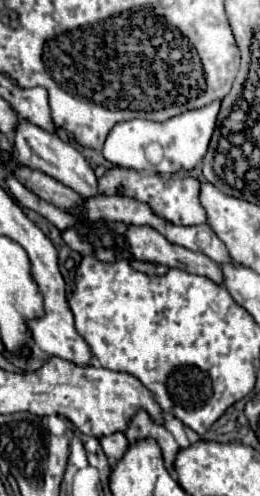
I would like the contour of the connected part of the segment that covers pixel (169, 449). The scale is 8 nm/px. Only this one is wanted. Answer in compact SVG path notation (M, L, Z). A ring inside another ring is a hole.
M142 408L136 410L128 428L124 430L124 436L130 442L136 442L140 438L154 438L162 448L162 456L164 456L164 464L166 464L168 472L174 476L174 456L180 450L180 446L178 446L176 438L162 424L158 424L150 418L150 414L146 410L142 410Z

